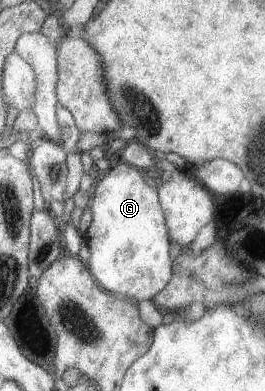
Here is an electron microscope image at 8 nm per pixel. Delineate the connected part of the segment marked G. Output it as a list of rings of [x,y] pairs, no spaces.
[[[119,161],[97,184],[90,208],[93,220],[86,232],[90,250],[87,264],[93,276],[100,282],[102,288],[121,297],[136,302],[154,299],[167,288],[174,273],[172,254],[170,254],[171,237],[165,209],[159,198],[159,190],[146,184],[138,168]]]

